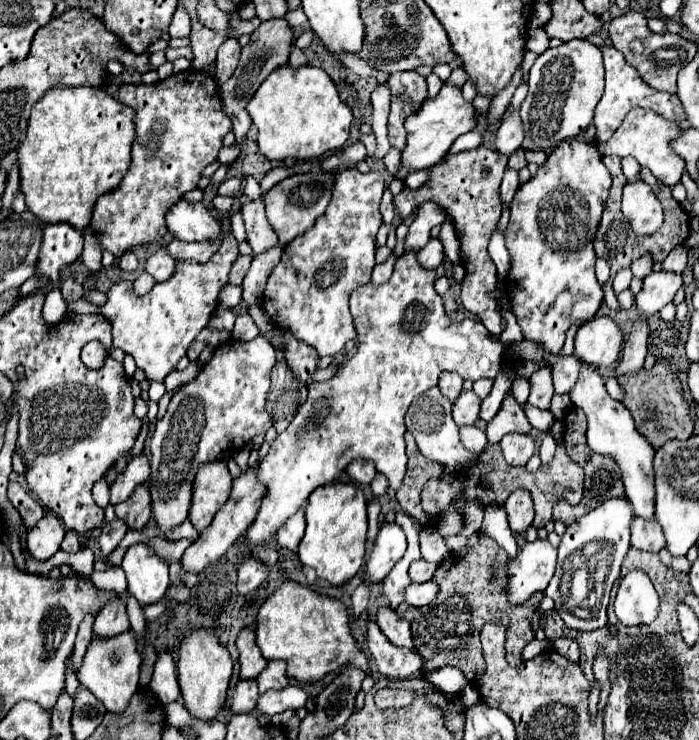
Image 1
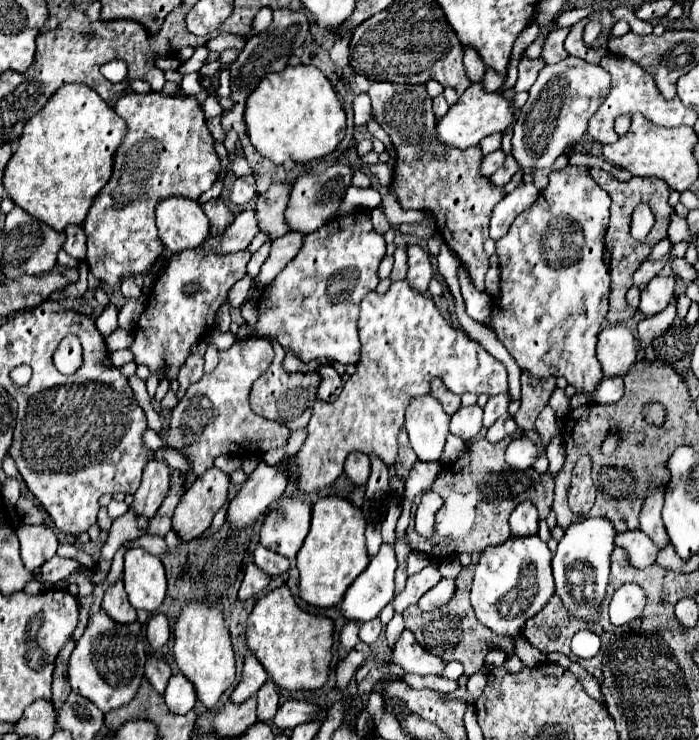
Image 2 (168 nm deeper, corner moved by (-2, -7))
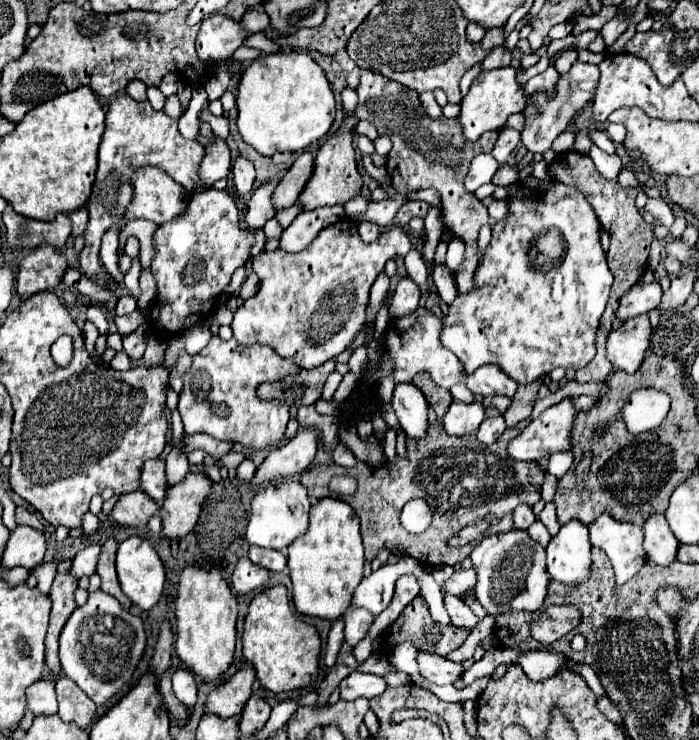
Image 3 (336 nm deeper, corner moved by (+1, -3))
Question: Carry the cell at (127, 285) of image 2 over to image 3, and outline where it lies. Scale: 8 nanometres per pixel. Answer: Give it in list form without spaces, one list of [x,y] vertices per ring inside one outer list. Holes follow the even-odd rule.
[[[124,294],[118,304],[116,304],[116,314],[118,316],[124,316],[124,314],[130,314],[136,310],[136,300],[130,296],[130,294]]]

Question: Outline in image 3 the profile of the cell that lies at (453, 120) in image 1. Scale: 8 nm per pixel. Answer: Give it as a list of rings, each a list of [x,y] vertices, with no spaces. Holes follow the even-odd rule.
[[[496,68],[490,72],[482,72],[470,86],[468,94],[464,96],[460,104],[460,114],[456,120],[460,120],[462,134],[466,140],[474,142],[480,138],[480,134],[490,130],[500,130],[506,124],[506,118],[514,112],[522,112],[528,102],[528,96],[524,94],[524,88],[516,82],[516,68]]]

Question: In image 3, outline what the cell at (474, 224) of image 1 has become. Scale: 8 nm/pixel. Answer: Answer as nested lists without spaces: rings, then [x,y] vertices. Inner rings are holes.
[[[364,70],[360,76],[360,84],[356,88],[358,92],[358,108],[356,118],[368,120],[376,126],[380,136],[388,136],[392,140],[392,150],[388,154],[386,170],[392,178],[392,188],[396,194],[388,200],[372,202],[364,214],[362,220],[376,222],[378,226],[388,226],[394,214],[400,210],[400,206],[408,200],[408,194],[424,188],[434,188],[440,192],[440,208],[442,208],[442,224],[444,232],[460,238],[466,244],[464,264],[456,272],[458,292],[470,292],[474,286],[474,272],[478,268],[478,230],[490,222],[488,208],[482,200],[478,200],[472,192],[464,190],[464,178],[468,174],[470,160],[476,154],[492,152],[496,142],[496,132],[482,134],[476,142],[466,142],[460,130],[460,124],[454,118],[454,124],[446,124],[442,118],[430,118],[418,98],[416,90],[408,90],[406,86],[400,86],[398,82],[392,82],[384,78],[382,74],[374,74],[370,70]]]

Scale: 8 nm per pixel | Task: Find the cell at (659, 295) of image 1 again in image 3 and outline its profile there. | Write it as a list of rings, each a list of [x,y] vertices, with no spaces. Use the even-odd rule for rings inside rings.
[[[656,280],[650,284],[636,284],[628,290],[628,294],[622,296],[616,318],[624,322],[628,318],[648,314],[660,304],[660,298],[662,298],[662,288]]]

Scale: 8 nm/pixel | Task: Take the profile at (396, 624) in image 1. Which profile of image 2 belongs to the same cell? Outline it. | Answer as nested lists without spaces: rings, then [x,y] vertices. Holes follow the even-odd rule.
[[[405,630],[395,644],[391,652],[391,662],[403,666],[407,672],[421,676],[441,676],[445,668],[445,662],[439,656],[433,656],[423,650],[409,630]]]

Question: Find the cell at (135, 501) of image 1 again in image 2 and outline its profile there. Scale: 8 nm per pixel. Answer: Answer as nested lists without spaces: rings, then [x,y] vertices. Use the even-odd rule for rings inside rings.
[[[153,460],[151,464],[147,464],[143,468],[143,480],[139,490],[135,492],[131,510],[135,510],[135,514],[143,514],[145,518],[153,518],[163,498],[167,496],[169,476],[171,476],[171,470],[163,460]]]

